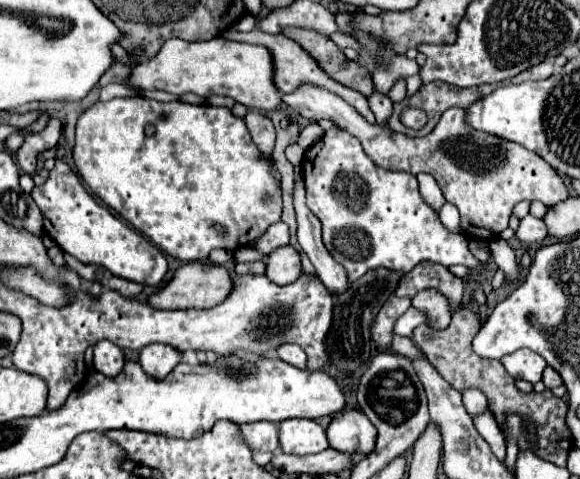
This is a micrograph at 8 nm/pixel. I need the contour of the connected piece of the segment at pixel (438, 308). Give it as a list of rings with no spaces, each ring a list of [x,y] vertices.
[[[420,292],[412,298],[412,306],[424,312],[428,326],[434,330],[444,330],[450,324],[452,310],[448,310],[448,300],[440,292]]]

